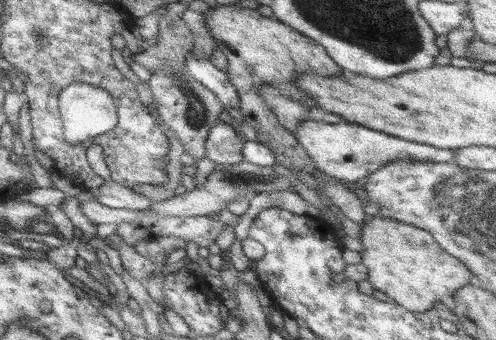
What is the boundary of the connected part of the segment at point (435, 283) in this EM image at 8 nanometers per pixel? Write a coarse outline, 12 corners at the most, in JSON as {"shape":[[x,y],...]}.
{"shape":[[361,226],[374,289],[424,313],[471,283],[424,229]]}

